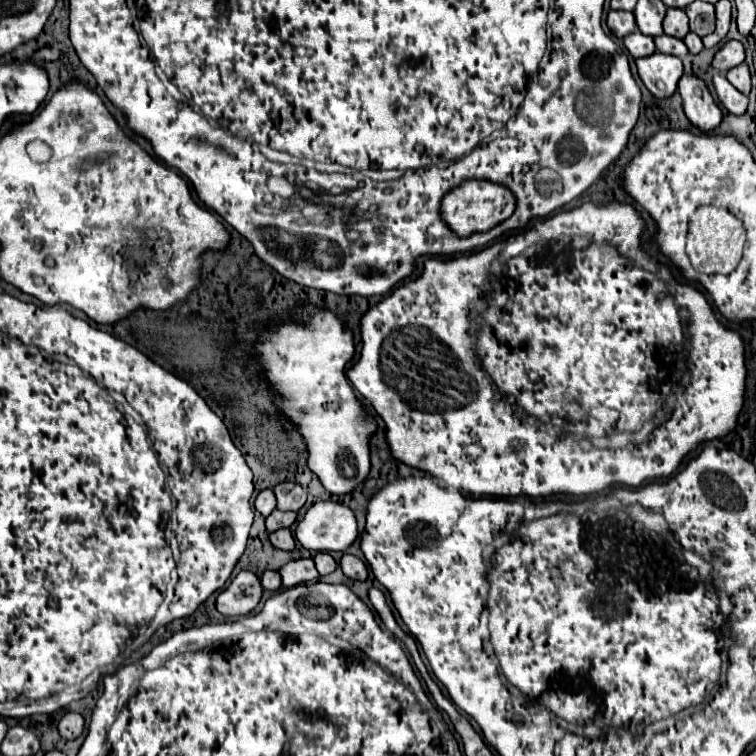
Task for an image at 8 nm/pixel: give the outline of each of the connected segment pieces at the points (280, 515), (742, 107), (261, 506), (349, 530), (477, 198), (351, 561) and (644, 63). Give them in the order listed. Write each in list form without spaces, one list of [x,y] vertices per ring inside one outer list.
[[[278,508],[266,518],[266,528],[268,532],[280,530],[280,528],[290,528],[296,522],[296,512],[280,512]]]
[[[720,72],[714,74],[714,90],[716,90],[720,102],[724,104],[724,108],[726,108],[728,112],[732,112],[732,114],[744,114],[744,112],[746,112],[748,98],[746,98],[742,92],[738,92],[738,90],[726,80],[726,76],[720,74]]]
[[[268,488],[268,490],[262,490],[258,496],[256,496],[256,510],[262,514],[262,516],[268,516],[274,508],[276,508],[276,496],[274,492]]]
[[[322,500],[312,504],[298,522],[296,538],[308,550],[344,552],[358,538],[356,518],[348,506]]]
[[[466,180],[464,184],[460,184],[458,188],[454,188],[452,192],[448,192],[444,196],[442,216],[444,216],[444,222],[458,236],[468,236],[472,232],[484,232],[484,230],[496,226],[498,222],[506,220],[508,216],[512,216],[514,206],[516,206],[516,200],[508,188],[502,188],[502,186],[486,182],[486,180]]]
[[[344,554],[340,560],[340,566],[342,566],[342,572],[352,580],[366,580],[368,578],[366,564],[352,554]]]
[[[660,52],[638,58],[636,66],[638,66],[638,74],[640,74],[644,86],[656,98],[672,96],[684,74],[682,60],[678,56],[668,56],[668,54],[660,54]]]

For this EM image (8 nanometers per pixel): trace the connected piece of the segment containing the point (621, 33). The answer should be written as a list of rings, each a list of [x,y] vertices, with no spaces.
[[[608,12],[608,20],[606,20],[608,28],[612,30],[612,34],[616,38],[624,38],[630,32],[636,30],[636,22],[634,22],[634,14],[632,12]]]

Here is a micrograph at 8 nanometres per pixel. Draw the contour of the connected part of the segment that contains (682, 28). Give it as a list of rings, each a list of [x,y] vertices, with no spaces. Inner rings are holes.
[[[668,8],[666,18],[664,18],[664,34],[674,36],[674,38],[684,38],[688,32],[690,28],[688,28],[686,12],[678,8]]]

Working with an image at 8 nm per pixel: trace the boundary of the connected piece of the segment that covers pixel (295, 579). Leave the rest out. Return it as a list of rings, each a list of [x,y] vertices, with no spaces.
[[[298,558],[298,560],[292,560],[286,566],[282,566],[280,576],[282,576],[284,588],[292,588],[296,584],[316,580],[320,574],[316,572],[316,566],[314,566],[312,558]]]

